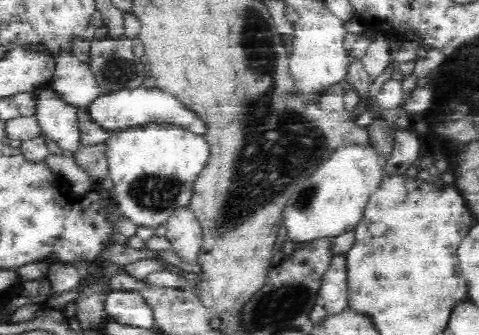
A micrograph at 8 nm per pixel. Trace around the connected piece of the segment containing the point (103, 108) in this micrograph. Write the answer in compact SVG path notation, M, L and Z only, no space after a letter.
M122 88L110 93L100 93L87 104L88 116L98 125L109 131L115 131L130 125L142 124L148 121L174 121L190 128L198 134L208 132L208 122L198 116L194 110L182 106L176 98L158 88Z

